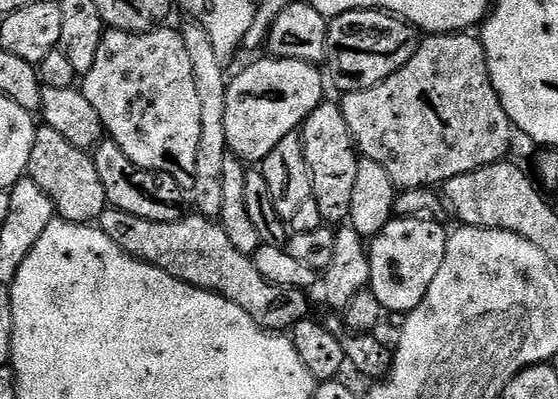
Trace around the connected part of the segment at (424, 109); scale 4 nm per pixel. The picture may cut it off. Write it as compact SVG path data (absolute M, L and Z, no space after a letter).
M473 32L422 37L417 43L415 56L411 56L399 72L387 76L387 80L371 88L351 90L340 97L343 120L347 120L349 134L360 157L375 160L375 164L391 176L398 191L437 188L455 176L470 174L502 161L508 155L505 153L515 135L515 127L495 92L495 84L491 84L487 52L480 37Z

